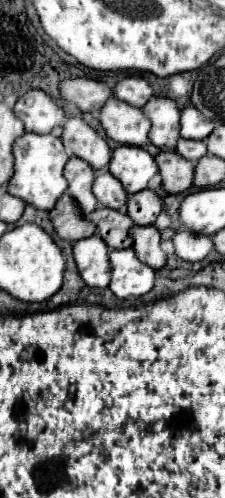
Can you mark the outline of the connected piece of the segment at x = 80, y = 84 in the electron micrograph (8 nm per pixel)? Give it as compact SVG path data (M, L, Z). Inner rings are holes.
M66 78L58 84L58 90L66 102L90 114L98 114L102 104L112 96L112 90L104 82L92 78Z

